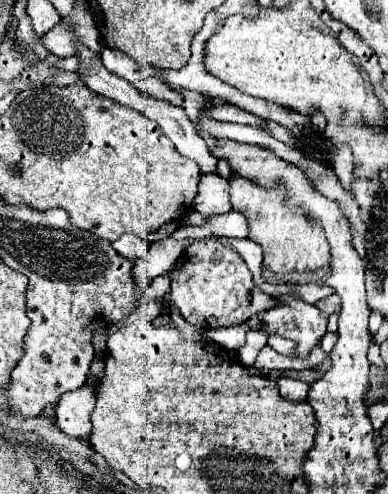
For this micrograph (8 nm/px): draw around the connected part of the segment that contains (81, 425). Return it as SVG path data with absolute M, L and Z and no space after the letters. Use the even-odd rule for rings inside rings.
M83 386L75 392L67 392L55 408L57 426L67 434L81 440L87 440L91 434L91 414L95 410L95 388Z

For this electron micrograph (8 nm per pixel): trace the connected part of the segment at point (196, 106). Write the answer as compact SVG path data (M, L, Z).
M173 84L167 85L169 88L175 90L176 92L179 92L179 94L183 96L183 109L185 111L185 114L196 126L202 106L205 103L205 99L197 92L181 88L179 86L173 86Z

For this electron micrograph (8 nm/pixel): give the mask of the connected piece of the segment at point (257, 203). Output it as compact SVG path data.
M241 176L231 178L229 194L233 208L247 218L249 226L247 240L263 248L263 266L261 266L263 270L269 270L275 276L287 276L291 272L317 276L319 272L323 272L323 278L317 278L317 282L327 284L327 278L331 276L331 266L329 266L331 254L329 254L329 244L323 232L319 232L317 224L307 222L303 212L291 212L291 208L285 208L281 204L279 194L265 192Z

